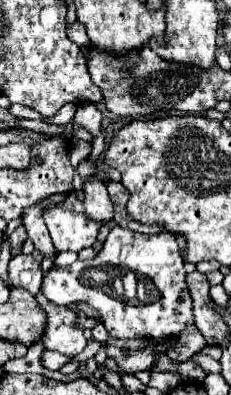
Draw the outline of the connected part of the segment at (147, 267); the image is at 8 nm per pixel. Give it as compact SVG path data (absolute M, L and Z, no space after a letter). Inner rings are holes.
M114 226L106 238L106 244L96 254L94 260L76 260L72 266L50 270L42 282L44 296L54 304L66 304L66 302L86 302L90 308L94 308L110 338L171 338L184 332L188 324L194 322L192 314L192 296L186 284L186 270L178 252L178 242L170 232L160 234L138 234L132 230L122 230L120 226Z

